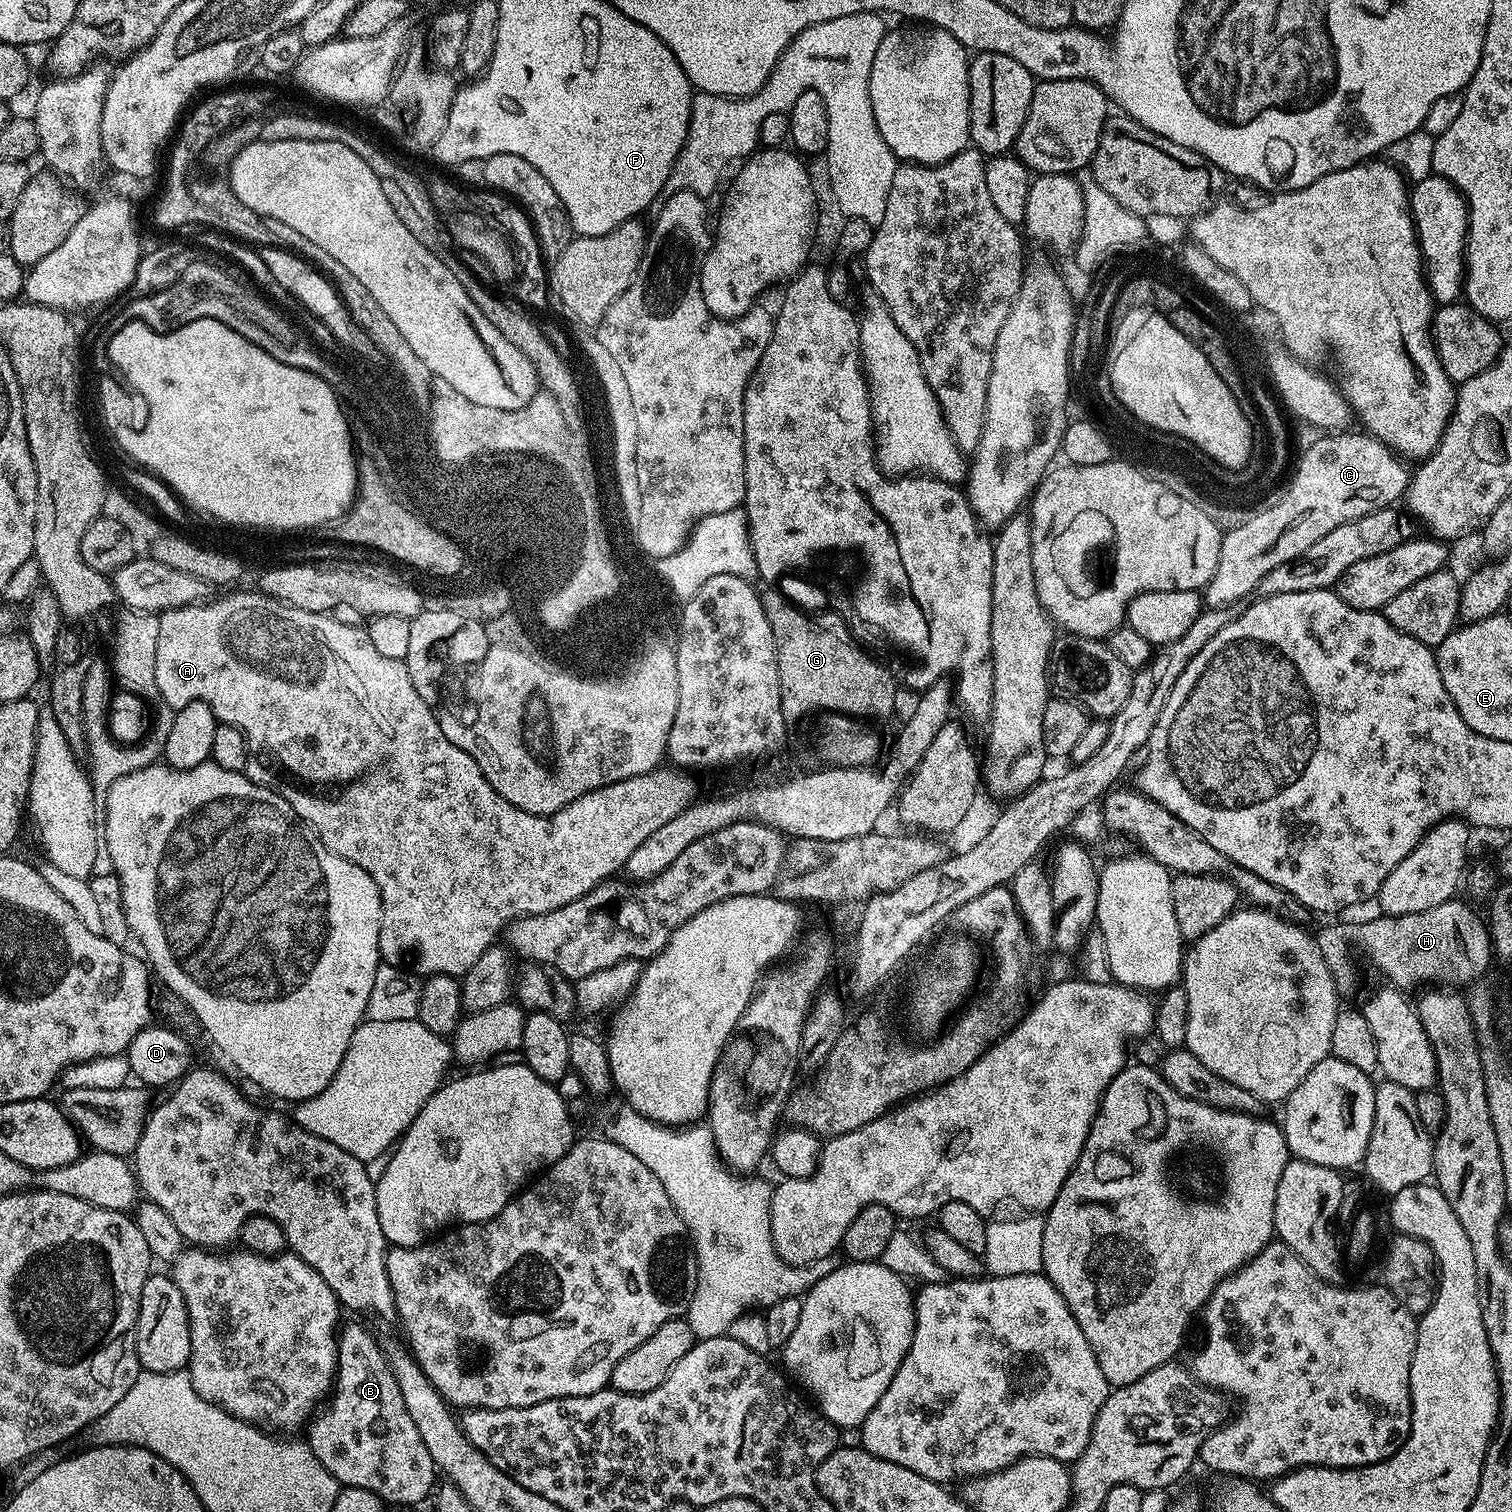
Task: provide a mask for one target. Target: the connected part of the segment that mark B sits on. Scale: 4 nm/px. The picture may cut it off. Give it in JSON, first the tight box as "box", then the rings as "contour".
{"box":[306,1324,438,1505],"contour":[[[346,1324],[338,1332],[335,1385],[326,1406],[321,1407],[307,1425],[306,1443],[318,1462],[322,1462],[322,1466],[326,1466],[326,1470],[330,1470],[330,1474],[345,1488],[369,1488],[389,1505],[416,1504],[428,1495],[429,1499],[437,1483],[438,1469],[430,1458],[430,1450],[426,1450],[426,1442],[422,1442],[422,1434],[418,1434],[418,1426],[414,1426],[406,1411],[402,1390],[398,1390],[398,1382],[388,1368],[381,1341],[376,1341],[360,1324]]]}

